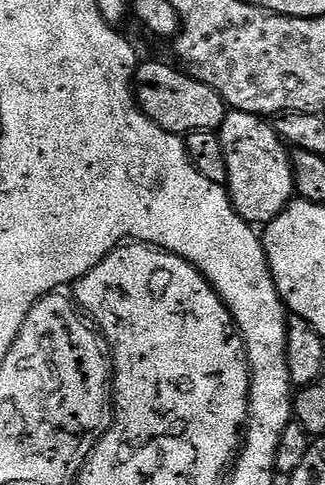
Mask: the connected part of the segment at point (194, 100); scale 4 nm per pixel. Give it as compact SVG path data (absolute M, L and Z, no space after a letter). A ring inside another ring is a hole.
M149 60L146 64L145 61L138 63L137 72L133 75L133 95L137 97L137 105L142 114L151 118L151 122L155 122L163 130L182 138L199 130L217 132L227 111L223 98L219 98L219 94L211 90L211 86L189 75L188 71L177 68L160 64L157 60Z

